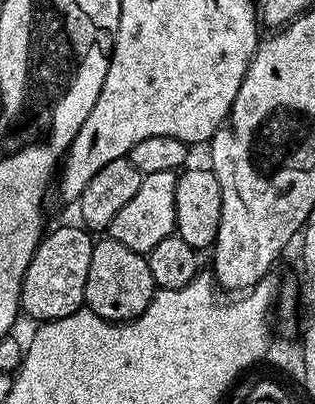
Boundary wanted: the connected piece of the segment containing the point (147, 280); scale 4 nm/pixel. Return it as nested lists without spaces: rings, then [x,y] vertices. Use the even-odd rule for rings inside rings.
[[[109,235],[104,236],[104,241],[101,241],[101,239],[95,241],[93,259],[89,259],[89,279],[85,279],[83,304],[86,308],[92,309],[94,313],[101,315],[101,319],[106,321],[114,321],[116,323],[131,321],[134,317],[140,317],[146,311],[155,291],[153,275],[149,275],[149,263],[144,254],[125,247],[125,243],[114,241]]]

